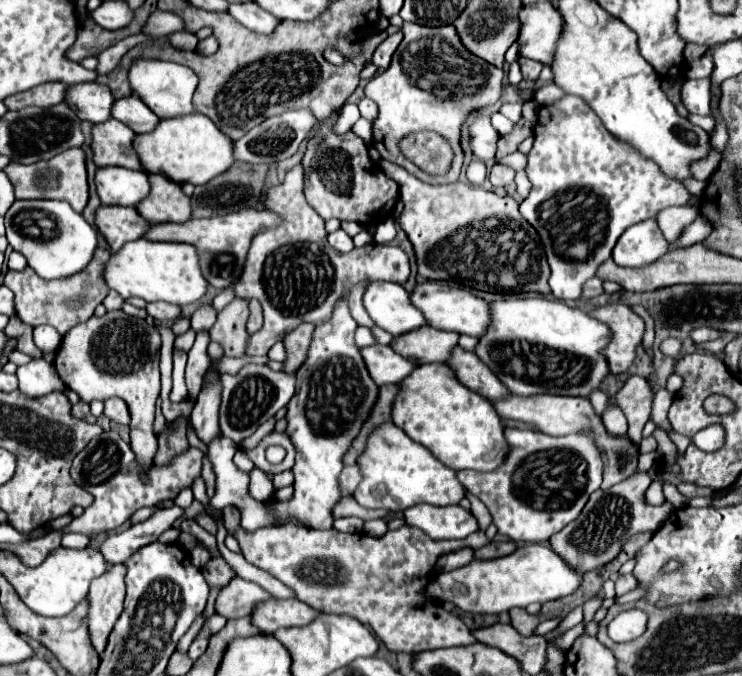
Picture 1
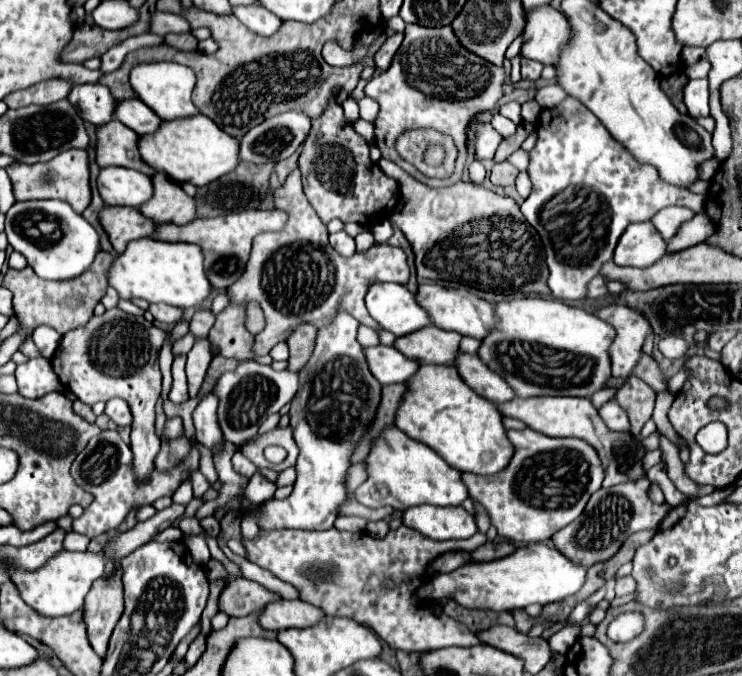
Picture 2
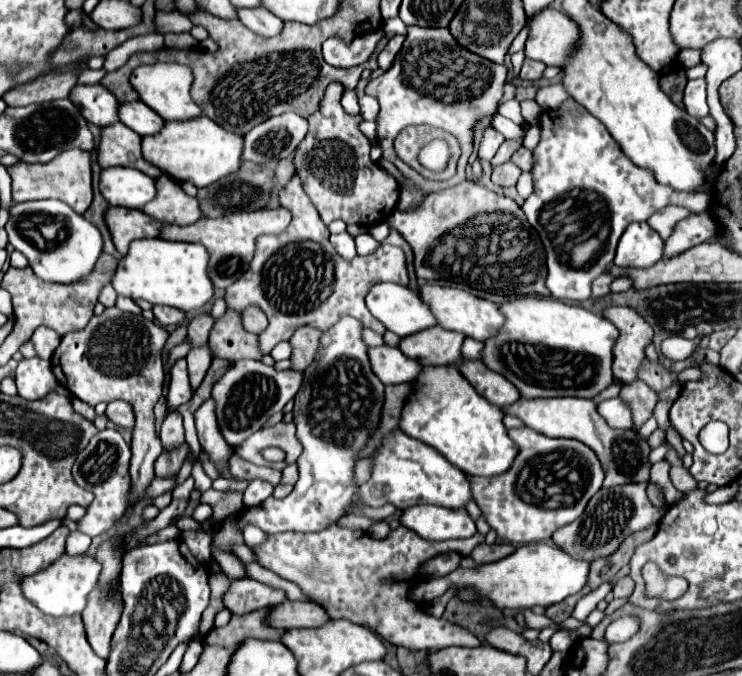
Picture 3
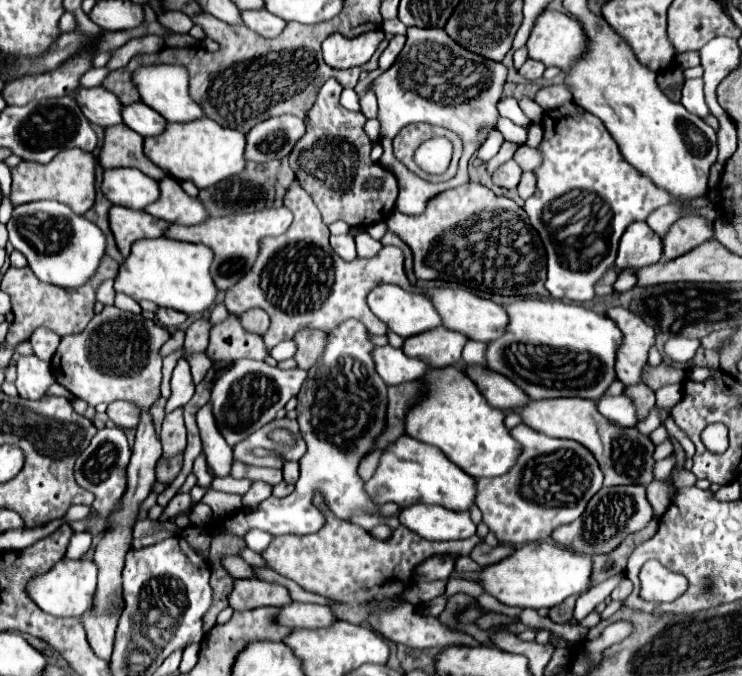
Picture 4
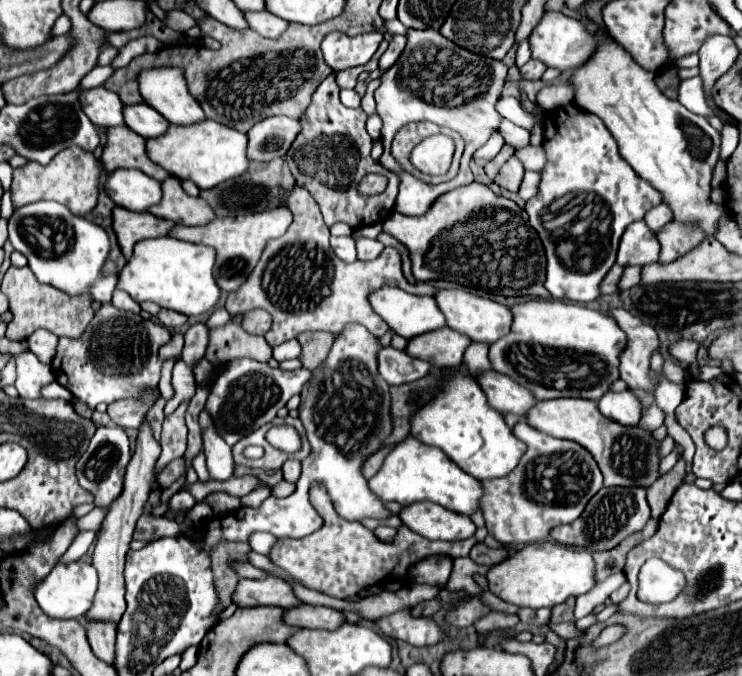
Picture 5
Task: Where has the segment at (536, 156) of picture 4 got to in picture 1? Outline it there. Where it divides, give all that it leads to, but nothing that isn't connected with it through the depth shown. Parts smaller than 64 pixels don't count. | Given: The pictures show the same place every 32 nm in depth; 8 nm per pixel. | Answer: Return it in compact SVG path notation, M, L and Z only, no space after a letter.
M516 150L514 154L510 154L510 156L506 156L506 158L502 158L500 162L504 162L504 164L508 164L508 166L512 166L514 170L524 170L524 168L526 168L526 162L528 162L528 156Z

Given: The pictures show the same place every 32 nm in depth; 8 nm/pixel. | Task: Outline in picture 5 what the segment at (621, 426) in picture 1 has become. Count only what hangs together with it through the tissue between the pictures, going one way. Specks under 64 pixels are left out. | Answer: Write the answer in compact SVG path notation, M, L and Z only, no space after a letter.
M632 390L606 392L598 400L598 410L606 418L610 418L618 424L624 424L624 426L636 426L642 418L642 404Z

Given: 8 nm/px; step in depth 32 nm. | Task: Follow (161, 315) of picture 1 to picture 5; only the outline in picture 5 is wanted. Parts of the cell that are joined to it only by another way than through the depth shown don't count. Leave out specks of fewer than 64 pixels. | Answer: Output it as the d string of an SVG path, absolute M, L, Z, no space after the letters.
M162 310L162 312L158 314L158 320L160 320L160 324L164 324L166 328L178 328L178 326L182 326L182 324L186 322L186 316L180 314L180 312Z

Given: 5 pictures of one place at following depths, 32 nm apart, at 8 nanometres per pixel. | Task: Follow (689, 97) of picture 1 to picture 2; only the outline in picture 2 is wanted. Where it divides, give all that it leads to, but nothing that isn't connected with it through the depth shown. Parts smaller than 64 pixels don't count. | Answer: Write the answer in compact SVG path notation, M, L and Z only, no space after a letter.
M707 78L689 80L683 90L683 102L690 116L708 116L710 109Z

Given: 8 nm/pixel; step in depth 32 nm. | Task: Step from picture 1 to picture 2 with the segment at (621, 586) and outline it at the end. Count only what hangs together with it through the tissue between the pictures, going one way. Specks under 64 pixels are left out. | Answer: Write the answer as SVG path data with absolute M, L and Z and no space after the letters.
M624 576L616 580L616 596L626 596L636 590L636 582L632 576Z

